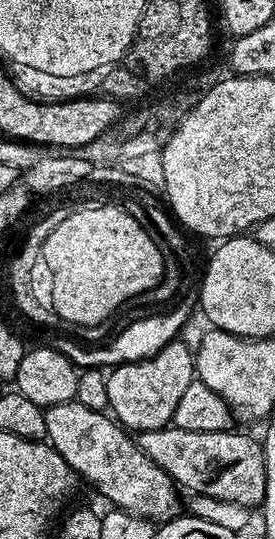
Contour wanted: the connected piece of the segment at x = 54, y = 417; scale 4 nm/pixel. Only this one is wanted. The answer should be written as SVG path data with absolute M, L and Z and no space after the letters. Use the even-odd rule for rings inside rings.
M76 399L60 402L56 406L45 409L45 413L46 440L50 447L58 451L60 458L64 458L64 462L68 462L75 477L82 479L83 476L110 503L110 506L130 512L133 516L141 516L142 519L151 522L165 522L179 515L178 485L174 483L172 477L164 474L164 470L160 470L160 466L156 466L156 462L152 462L152 458L148 458L148 454L144 454L144 450L140 450L137 439L117 420L111 418L106 412L88 410L88 406L84 406Z

